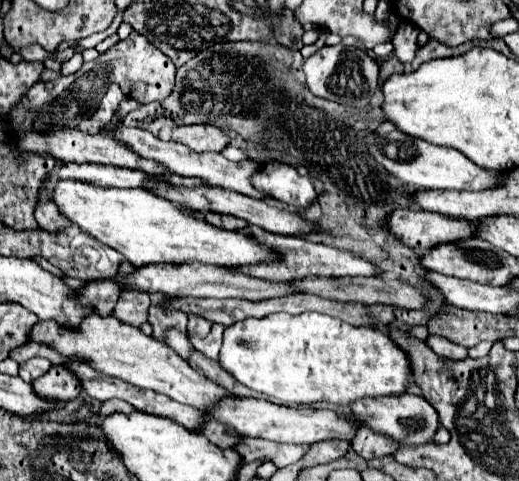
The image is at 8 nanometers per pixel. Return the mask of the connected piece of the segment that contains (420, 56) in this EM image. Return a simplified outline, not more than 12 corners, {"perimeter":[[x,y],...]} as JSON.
{"perimeter":[[428,41],[416,51],[412,69],[432,59],[446,59],[466,53],[472,43],[448,47]]}

